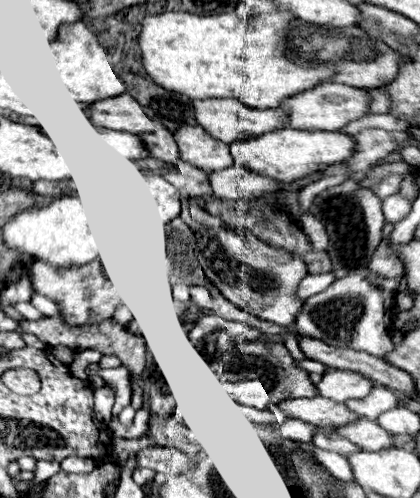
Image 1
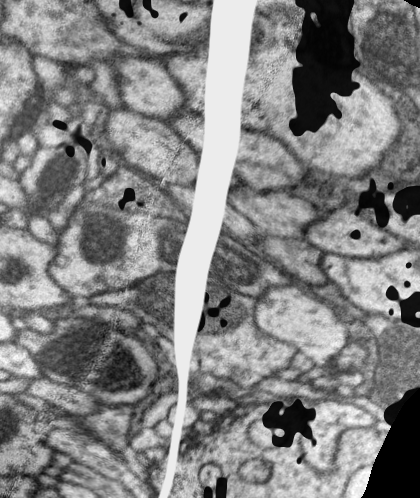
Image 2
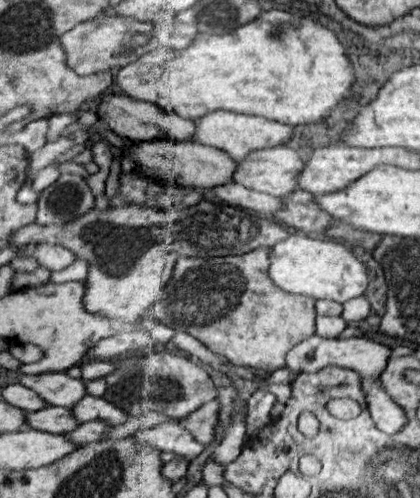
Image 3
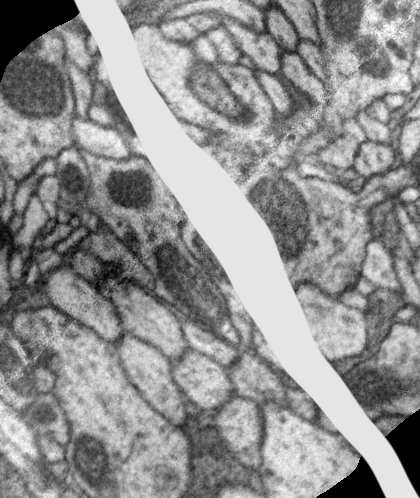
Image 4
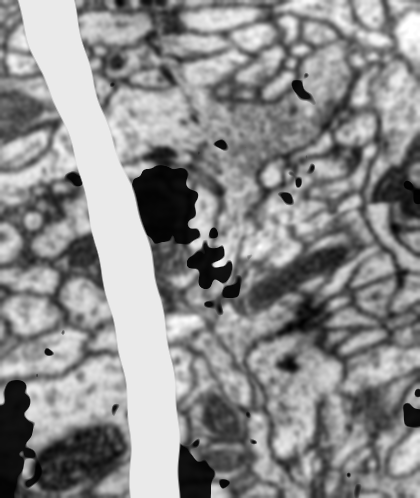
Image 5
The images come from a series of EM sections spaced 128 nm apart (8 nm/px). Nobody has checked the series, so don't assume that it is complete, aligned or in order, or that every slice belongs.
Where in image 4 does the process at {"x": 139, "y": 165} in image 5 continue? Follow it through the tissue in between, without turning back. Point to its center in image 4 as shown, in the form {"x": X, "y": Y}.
{"x": 378, "y": 269}

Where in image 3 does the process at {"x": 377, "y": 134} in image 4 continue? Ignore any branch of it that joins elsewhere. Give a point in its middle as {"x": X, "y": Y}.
{"x": 169, "y": 438}

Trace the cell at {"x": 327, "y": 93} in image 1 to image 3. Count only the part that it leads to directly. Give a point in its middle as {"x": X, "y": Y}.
{"x": 137, "y": 121}

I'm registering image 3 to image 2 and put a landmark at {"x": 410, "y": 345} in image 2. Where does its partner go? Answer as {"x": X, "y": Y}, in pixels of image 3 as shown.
{"x": 414, "y": 258}

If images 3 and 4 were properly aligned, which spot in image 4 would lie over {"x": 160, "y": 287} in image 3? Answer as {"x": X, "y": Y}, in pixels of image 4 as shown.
{"x": 247, "y": 176}

